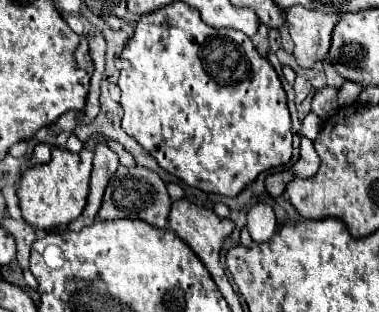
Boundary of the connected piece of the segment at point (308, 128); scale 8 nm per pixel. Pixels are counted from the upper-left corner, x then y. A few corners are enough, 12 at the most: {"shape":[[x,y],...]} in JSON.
{"shape":[[311,111],[301,123],[301,131],[311,141],[319,135],[321,119]]}

